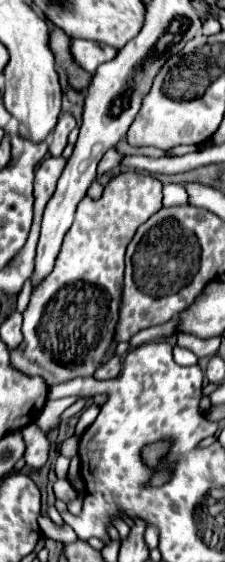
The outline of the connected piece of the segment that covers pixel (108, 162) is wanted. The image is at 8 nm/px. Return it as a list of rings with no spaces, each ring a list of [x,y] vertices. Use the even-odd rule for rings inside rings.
[[[108,149],[106,153],[104,153],[104,157],[100,159],[100,165],[98,165],[98,177],[100,175],[104,175],[106,171],[110,171],[112,167],[116,167],[118,163],[120,163],[120,159],[122,159],[122,155],[120,153],[116,153],[116,151],[112,151],[112,149]]]

